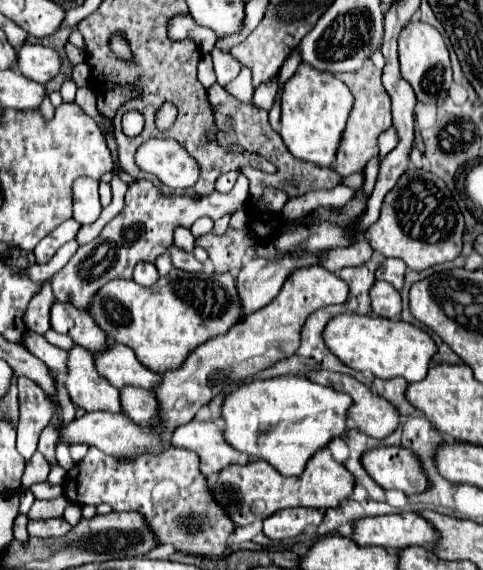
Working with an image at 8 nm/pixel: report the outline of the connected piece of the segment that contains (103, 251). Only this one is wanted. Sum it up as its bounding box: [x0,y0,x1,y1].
[50,174,248,308]

